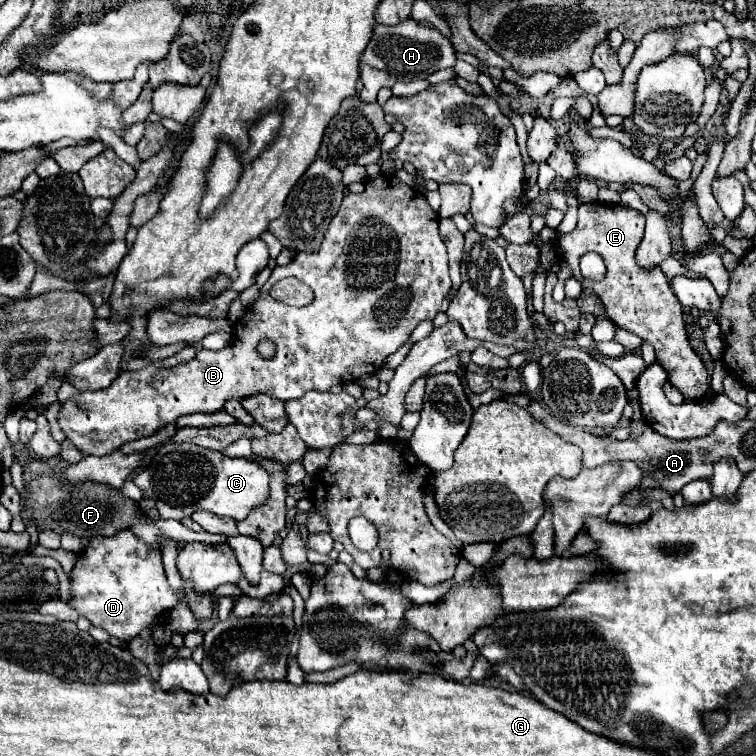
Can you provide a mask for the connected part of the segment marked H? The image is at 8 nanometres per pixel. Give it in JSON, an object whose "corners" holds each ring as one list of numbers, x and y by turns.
{"corners":[[406,18,396,26,378,24,360,58,360,64,372,66,376,70,384,70,400,82,410,82,418,78,424,80,442,68,454,66,454,62,456,62,456,56,450,40,444,38,432,24,416,22,414,18]]}

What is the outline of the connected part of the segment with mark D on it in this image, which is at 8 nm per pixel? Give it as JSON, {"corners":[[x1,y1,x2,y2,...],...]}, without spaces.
{"corners":[[130,530,118,532,116,536,94,536,90,540,90,546,80,552,78,562,72,570,72,592,74,592,74,600,70,602,76,612,80,616,86,616,94,626,106,630,110,636,120,638,120,640,132,640,134,636,138,636,138,632,146,626,154,626,156,624,156,616,164,610,174,608,178,602,188,602,190,610,196,614,196,618,210,618,212,616,212,596,210,594,200,594,200,592,192,592,192,588,188,588,188,584,184,584,184,592,176,594,168,582,166,582,166,574,162,568,162,554,154,548,150,548,148,544,144,544,142,540,138,540,134,534,130,534]]}

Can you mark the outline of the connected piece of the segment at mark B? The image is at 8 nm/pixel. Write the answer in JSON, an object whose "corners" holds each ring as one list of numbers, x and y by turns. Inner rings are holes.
{"corners":[[378,176,374,180,366,180,366,190,362,194,346,194,344,200,342,200,342,206,338,210,338,214,332,218,330,226,328,226,328,232,322,240,322,246,318,252,314,254,296,254,296,258,286,264,286,266,276,266,272,270,272,276,268,278,268,282,262,286,260,290,260,296,258,300,246,308,244,316,238,320,238,338,234,338,234,342,230,346,226,346,224,350,220,352,208,352,208,350,200,350,192,362,186,362,186,364,178,364,174,368,158,368,154,364,148,364,146,368,142,370,136,370,136,372,122,372,110,388,106,390,98,390,98,392,82,392,78,396,74,396,72,400,66,400,60,414,58,414,58,422,60,422,60,428,62,432,66,434,68,440,72,440,72,444,82,452,82,454,94,454,94,456,104,456,104,454,110,454,114,452,118,446,130,442,130,440,136,440,136,438,142,438,142,436,152,436,156,434,160,428,164,428,166,424,172,424,176,418,184,416,184,414,192,414,192,412,204,412,204,414,212,414,212,412,218,412,222,410,222,406,228,402,228,400,244,400,244,398,250,398,250,396,256,396,256,394,268,394,268,396,274,396,278,400,298,400,302,398,306,392,310,390,316,390,316,392,328,392,332,386,336,384,348,384,348,382,354,382,358,380,360,376,364,374,376,374,384,362,386,362,386,356,396,352,412,334,412,330,422,322,422,320,428,320,428,318,434,318,438,312,440,312,440,302,442,298,450,292,452,284,450,284,450,276,448,276,448,256,446,256,446,248,444,248,444,242,438,234,438,214,430,208,430,204,426,202,426,198,422,196,422,192,402,184,396,176],[286,276,294,276,298,280,302,280,304,284,308,284,314,292,314,302,310,306,304,306,304,308,290,308,282,302,276,302,268,290,280,280,280,278,286,278],[262,340,270,340,276,348,276,354,272,358,262,358,260,352,258,352,258,344]]}

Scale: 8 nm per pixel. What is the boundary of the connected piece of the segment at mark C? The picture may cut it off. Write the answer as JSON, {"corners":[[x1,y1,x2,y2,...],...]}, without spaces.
{"corners":[[166,442,160,446,152,462,136,472,132,482,144,492,144,498,160,502,158,514,162,520,192,518,192,514,200,510,244,520,252,508,268,498,268,478,268,472,256,462,228,458,196,444]]}

